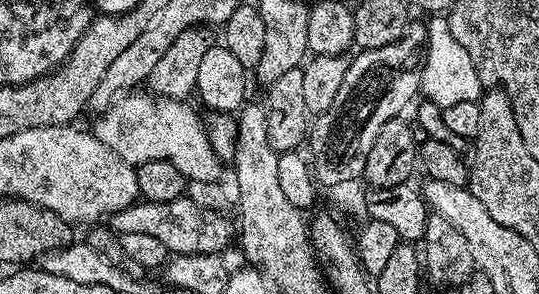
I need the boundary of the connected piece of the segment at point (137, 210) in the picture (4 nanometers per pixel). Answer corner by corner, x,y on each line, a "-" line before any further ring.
187,196
170,202
147,202
138,200
133,205
115,212
107,222
109,229
119,235
127,232
144,232
147,236
159,236
170,255
178,254
220,254
235,238
235,222
220,210
205,208
195,204

